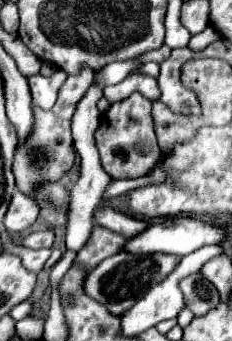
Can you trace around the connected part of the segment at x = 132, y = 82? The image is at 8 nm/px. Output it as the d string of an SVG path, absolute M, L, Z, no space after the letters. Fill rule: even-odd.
M137 68L129 72L127 80L123 80L123 82L119 82L115 86L107 86L105 96L113 104L113 102L119 102L121 98L127 98L133 92L141 92L151 102L157 102L159 96L161 96L161 90L159 90L157 80L153 76L141 74Z

